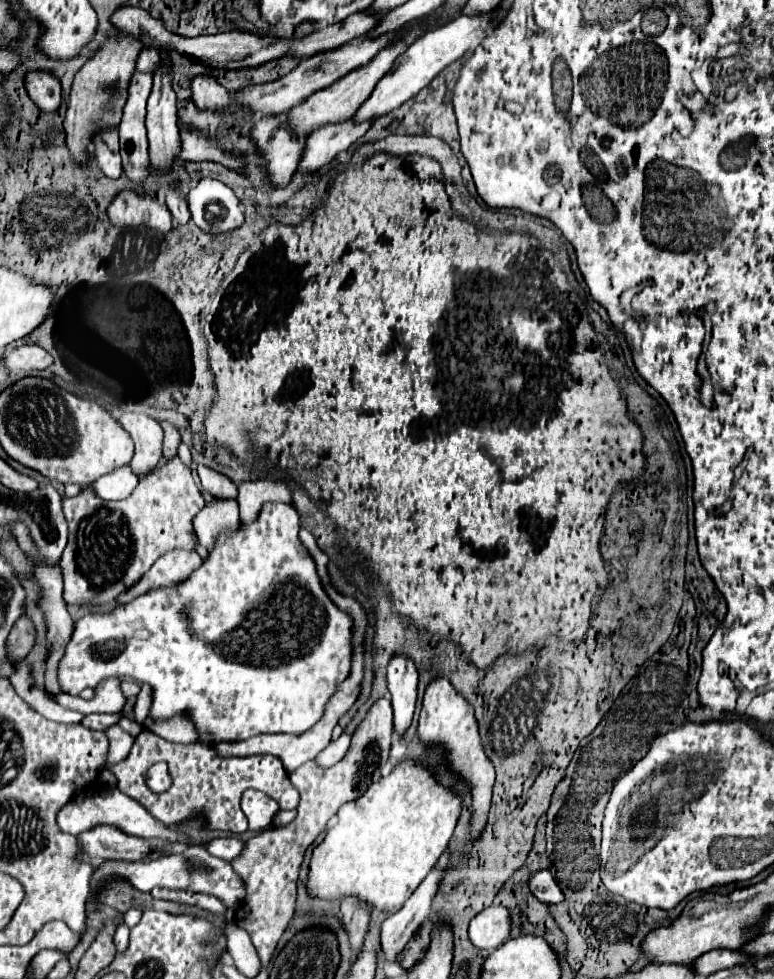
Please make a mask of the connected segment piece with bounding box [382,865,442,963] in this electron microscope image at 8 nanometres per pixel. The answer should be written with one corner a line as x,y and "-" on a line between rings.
436,865
432,873
428,873
428,877
418,885
412,897
404,903
404,907
392,917
386,917
386,921
382,923
382,955
388,963
396,963
400,951
412,939
416,927
426,917
430,917
430,901
436,893
440,873
442,867

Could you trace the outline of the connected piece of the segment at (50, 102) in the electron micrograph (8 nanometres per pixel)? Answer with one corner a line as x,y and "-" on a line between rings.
32,71
26,75
26,91
42,113
58,113
62,103
62,87
56,75
46,71

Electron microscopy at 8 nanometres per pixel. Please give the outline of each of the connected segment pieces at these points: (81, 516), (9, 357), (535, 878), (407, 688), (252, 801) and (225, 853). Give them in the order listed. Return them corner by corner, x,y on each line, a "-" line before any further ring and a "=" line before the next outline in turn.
176,457
148,473
148,477
142,477
132,495
122,501
104,501
92,489
84,489
78,497
64,497
62,507
70,529
68,545
60,561
64,575
64,601
68,605
98,605
116,601
118,595
134,587
164,553
174,549
196,551
198,535
192,521
204,507
204,499
190,475
190,469
186,469
184,463
=
22,345
2,355
4,367
8,371
42,371
52,365
50,353
40,349
38,345
=
548,869
534,871
530,875
528,887
538,897
538,901
542,901
542,903
560,903
564,899
564,895
562,895
556,879
552,877
552,873
=
392,657
388,665
388,691
392,695
394,729
402,737
412,723
418,699
418,673
410,659
=
258,791
244,793
244,815
248,817
248,828
261,831
268,828
274,815
280,810
275,800
=
220,837
220,839
212,839
206,843
208,853
214,857
220,857
224,861
232,861
234,857
238,857
242,847
244,847
244,843
234,837

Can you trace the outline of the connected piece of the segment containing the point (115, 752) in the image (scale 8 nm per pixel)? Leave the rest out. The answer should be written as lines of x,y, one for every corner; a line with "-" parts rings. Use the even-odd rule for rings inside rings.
112,725
104,733
106,733
108,743
110,743
108,745
108,763
114,765
114,763
122,761
128,755
128,751
130,751
130,747
134,743
134,737
128,735
126,731
122,731
118,725

